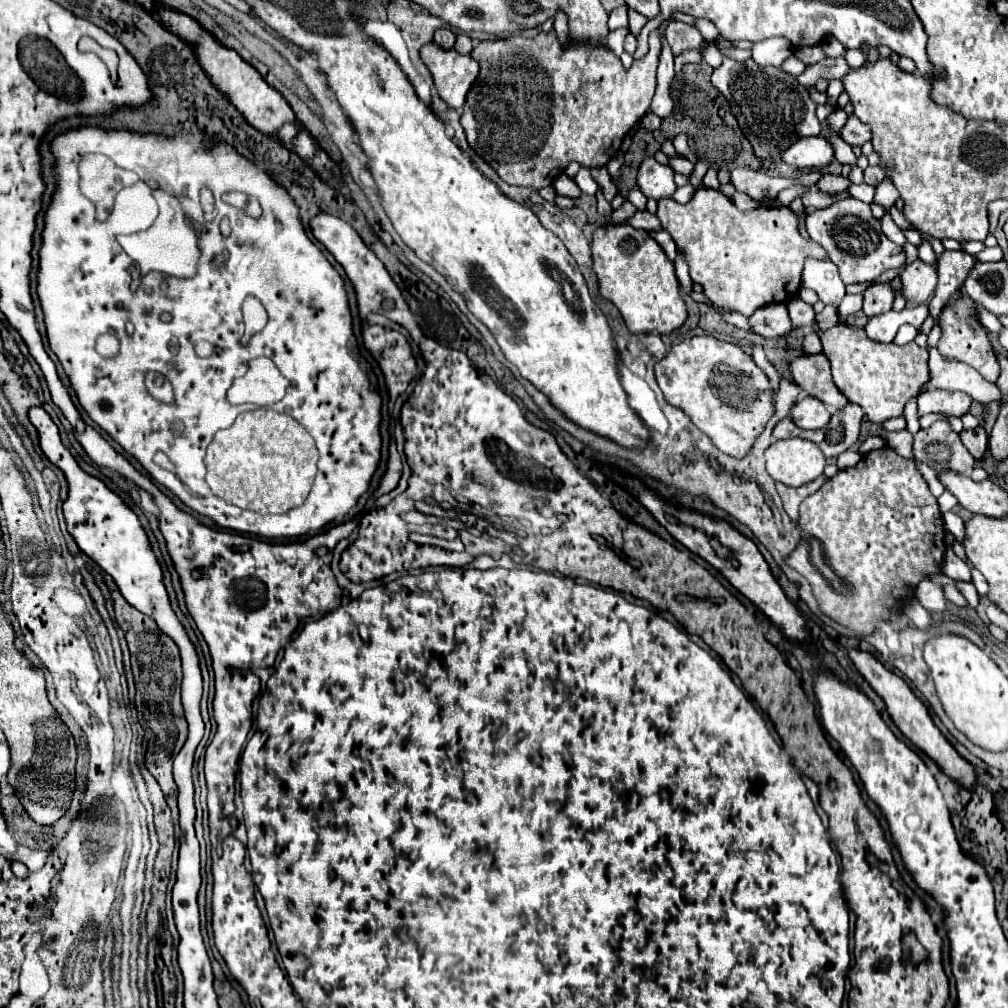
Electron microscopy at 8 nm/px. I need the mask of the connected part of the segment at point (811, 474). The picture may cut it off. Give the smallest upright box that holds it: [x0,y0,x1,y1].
[766,437,826,487]

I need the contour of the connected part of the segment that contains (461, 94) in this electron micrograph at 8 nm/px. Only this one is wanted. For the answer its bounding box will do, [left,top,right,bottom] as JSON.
[420,43,480,109]

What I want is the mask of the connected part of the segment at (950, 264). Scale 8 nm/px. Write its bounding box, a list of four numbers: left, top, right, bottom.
[930,251,974,321]

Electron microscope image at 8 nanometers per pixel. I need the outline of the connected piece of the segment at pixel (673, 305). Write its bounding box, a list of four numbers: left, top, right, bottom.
[592,223,686,335]

